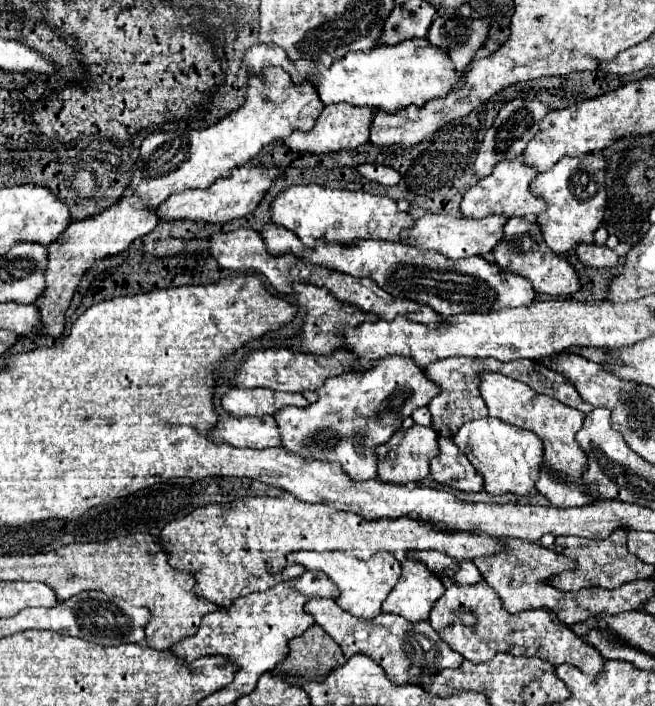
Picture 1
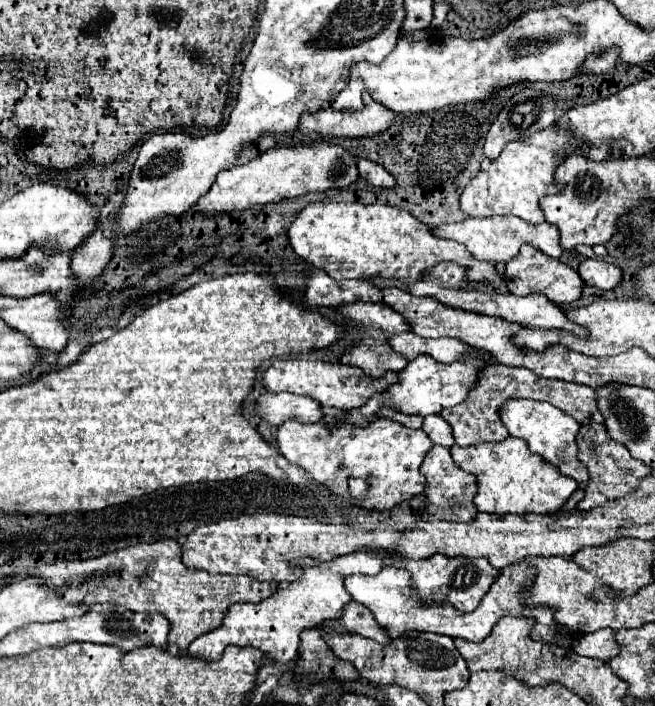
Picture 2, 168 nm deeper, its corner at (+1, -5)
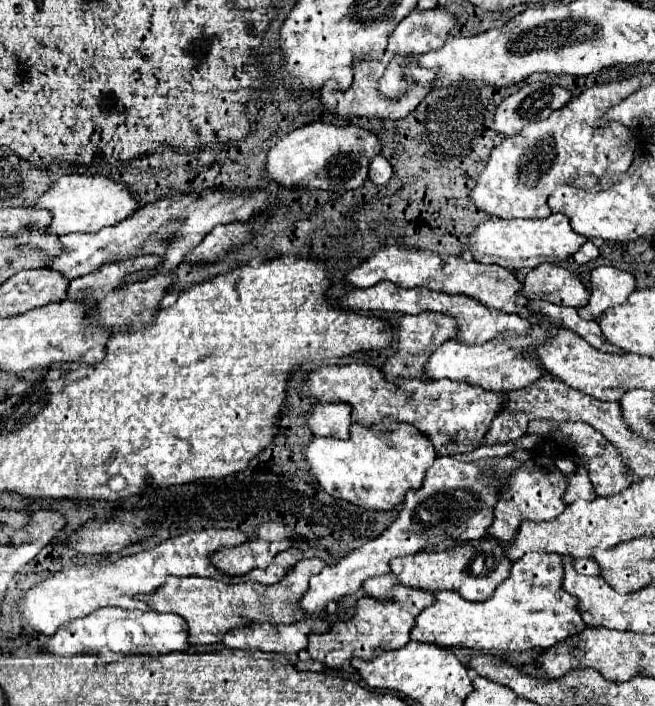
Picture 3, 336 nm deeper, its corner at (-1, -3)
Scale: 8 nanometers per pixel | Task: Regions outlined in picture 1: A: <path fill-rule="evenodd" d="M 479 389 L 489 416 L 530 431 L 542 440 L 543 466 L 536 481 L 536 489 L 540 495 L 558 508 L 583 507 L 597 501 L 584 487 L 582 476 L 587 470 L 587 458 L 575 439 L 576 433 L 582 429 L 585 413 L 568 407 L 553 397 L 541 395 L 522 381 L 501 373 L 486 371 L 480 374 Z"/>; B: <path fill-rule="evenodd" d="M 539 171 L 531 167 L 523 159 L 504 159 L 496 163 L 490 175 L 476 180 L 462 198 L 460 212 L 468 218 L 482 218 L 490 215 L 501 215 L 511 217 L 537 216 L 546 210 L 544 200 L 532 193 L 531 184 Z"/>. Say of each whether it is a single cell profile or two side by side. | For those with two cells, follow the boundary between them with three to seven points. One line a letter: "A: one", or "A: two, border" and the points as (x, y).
A: one
B: one

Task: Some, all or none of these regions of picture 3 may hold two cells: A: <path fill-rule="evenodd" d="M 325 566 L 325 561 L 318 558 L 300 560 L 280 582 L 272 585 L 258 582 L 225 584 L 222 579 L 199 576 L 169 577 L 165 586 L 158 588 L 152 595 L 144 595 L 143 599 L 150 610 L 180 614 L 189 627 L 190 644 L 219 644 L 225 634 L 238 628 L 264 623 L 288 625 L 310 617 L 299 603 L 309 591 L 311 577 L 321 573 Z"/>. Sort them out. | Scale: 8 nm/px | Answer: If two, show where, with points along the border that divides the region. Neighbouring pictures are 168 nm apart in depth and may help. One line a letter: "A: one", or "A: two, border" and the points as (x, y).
A: one

